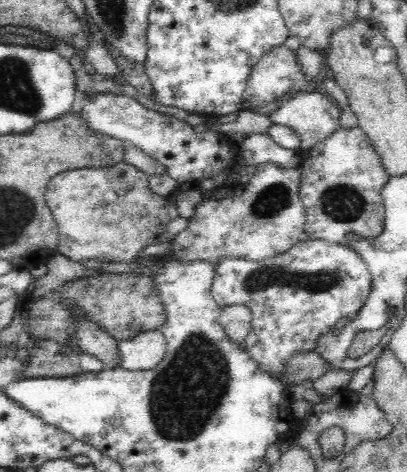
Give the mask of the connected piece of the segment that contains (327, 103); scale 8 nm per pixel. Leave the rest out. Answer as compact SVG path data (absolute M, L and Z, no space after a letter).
M322 89L296 93L289 99L283 100L280 106L269 114L272 124L293 128L296 135L300 137L300 147L298 149L300 154L309 153L313 146L323 143L325 139L329 139L330 135L335 135L337 131L341 131L339 115L341 115L341 108L333 105L331 99Z

